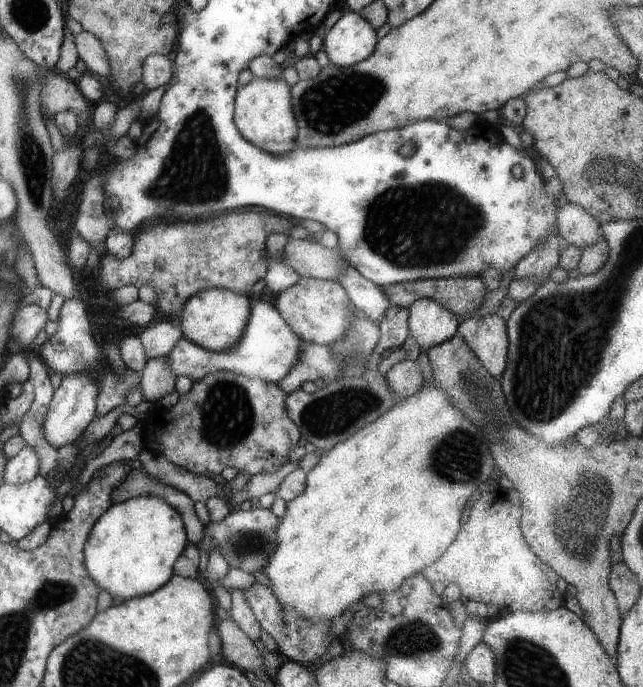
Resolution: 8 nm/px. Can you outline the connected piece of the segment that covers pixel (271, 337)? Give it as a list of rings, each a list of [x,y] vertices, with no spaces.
[[[250,298],[250,314],[239,342],[234,341],[223,352],[214,352],[182,337],[167,352],[167,363],[175,375],[189,376],[192,381],[202,380],[214,371],[230,371],[246,378],[276,383],[298,362],[301,338],[288,326],[276,306],[264,299]]]

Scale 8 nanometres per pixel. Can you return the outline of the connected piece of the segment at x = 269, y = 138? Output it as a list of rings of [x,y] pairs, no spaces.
[[[254,77],[250,83],[240,87],[235,98],[234,120],[240,134],[266,153],[282,155],[298,148],[295,141],[298,125],[292,108],[291,90],[284,78]]]

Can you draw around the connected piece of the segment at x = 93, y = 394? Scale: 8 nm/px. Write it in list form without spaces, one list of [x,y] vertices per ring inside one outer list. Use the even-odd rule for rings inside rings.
[[[95,371],[80,375],[68,375],[62,379],[60,387],[55,390],[43,422],[43,437],[56,450],[68,443],[74,443],[96,416],[99,391],[96,379],[97,373]]]

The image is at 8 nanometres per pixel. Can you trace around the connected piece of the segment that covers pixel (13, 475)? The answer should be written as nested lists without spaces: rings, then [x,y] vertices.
[[[26,445],[16,456],[7,460],[4,472],[3,482],[9,485],[22,484],[32,480],[39,474],[39,456],[30,446]]]

